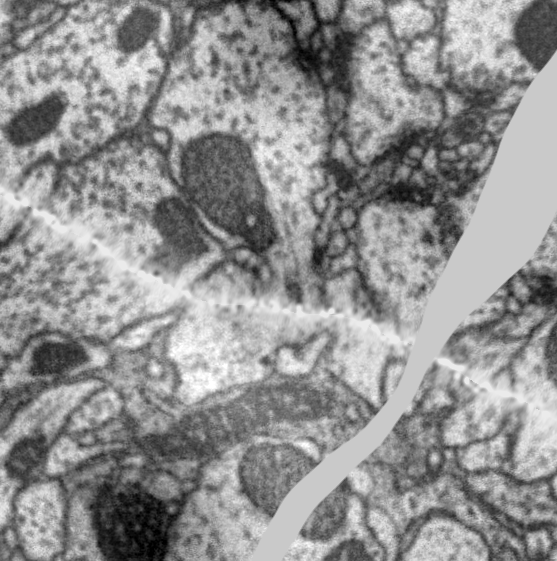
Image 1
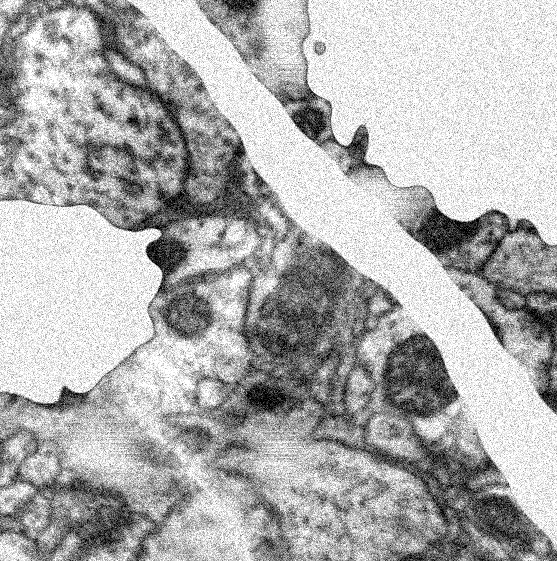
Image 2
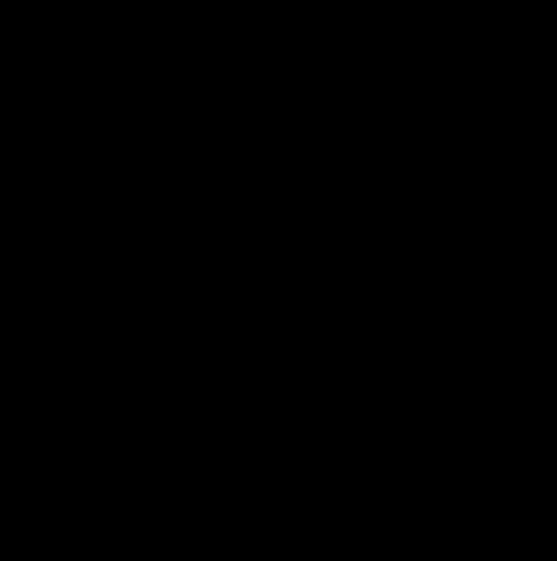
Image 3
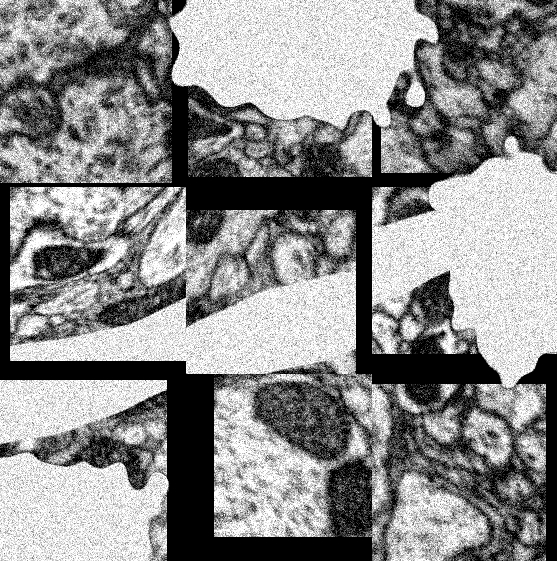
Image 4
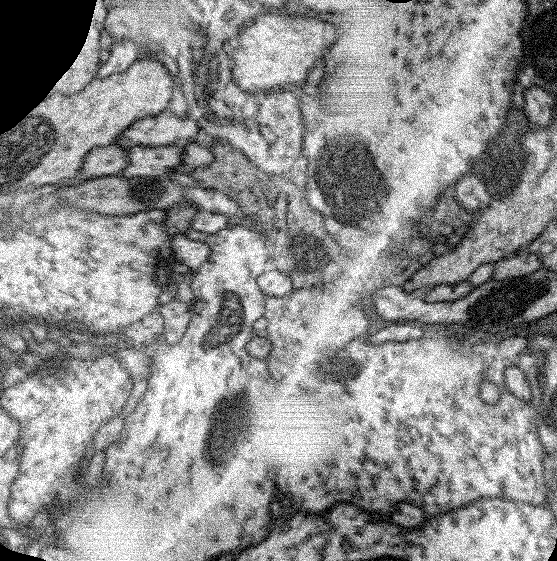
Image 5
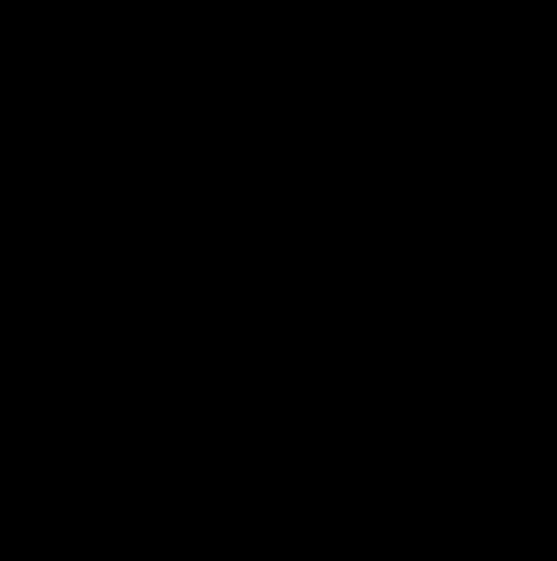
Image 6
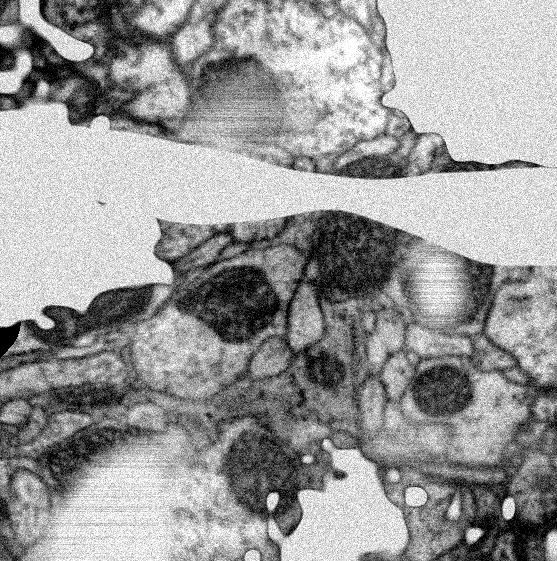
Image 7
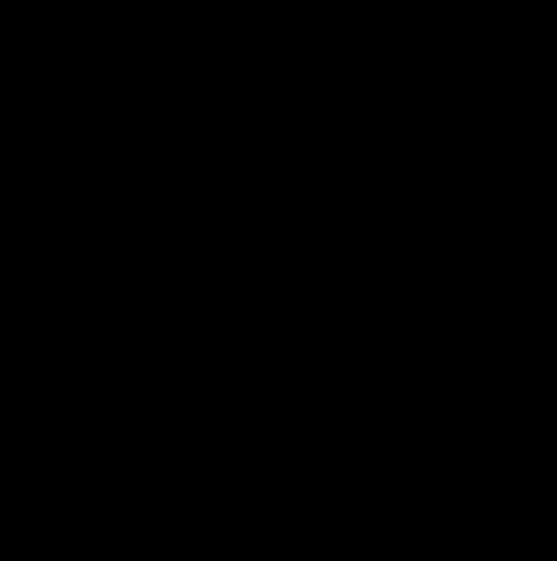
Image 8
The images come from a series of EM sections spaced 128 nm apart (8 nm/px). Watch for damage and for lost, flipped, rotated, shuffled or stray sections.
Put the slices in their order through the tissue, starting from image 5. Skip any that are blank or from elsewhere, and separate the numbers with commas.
5, 1, 4, 7, 2

